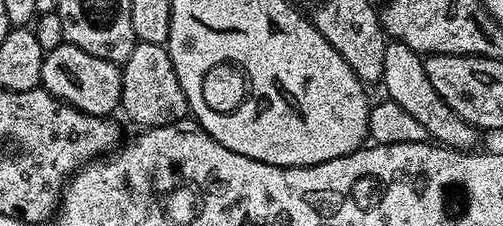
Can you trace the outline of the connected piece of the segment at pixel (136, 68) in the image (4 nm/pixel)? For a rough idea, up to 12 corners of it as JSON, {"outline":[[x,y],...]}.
{"outline":[[162,43],[121,65],[121,111],[140,128],[188,118]]}

